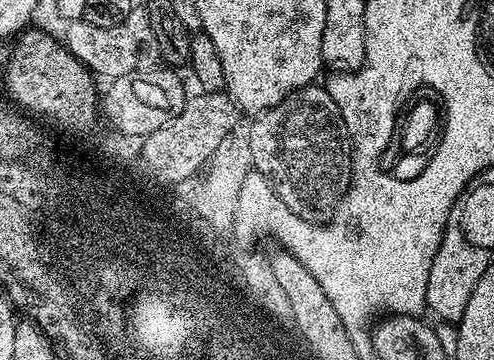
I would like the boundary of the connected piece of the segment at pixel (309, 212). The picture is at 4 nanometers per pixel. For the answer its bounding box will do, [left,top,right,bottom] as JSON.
[249,83,354,223]

